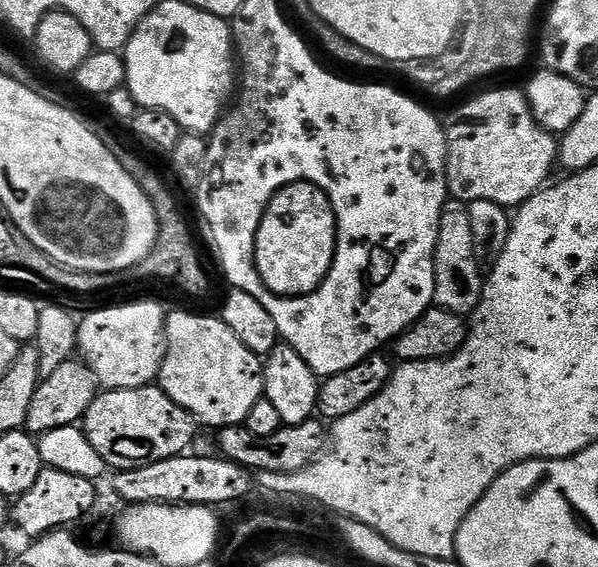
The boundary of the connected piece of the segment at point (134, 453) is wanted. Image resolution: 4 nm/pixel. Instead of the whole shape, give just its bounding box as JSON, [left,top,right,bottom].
[80,384,196,472]

